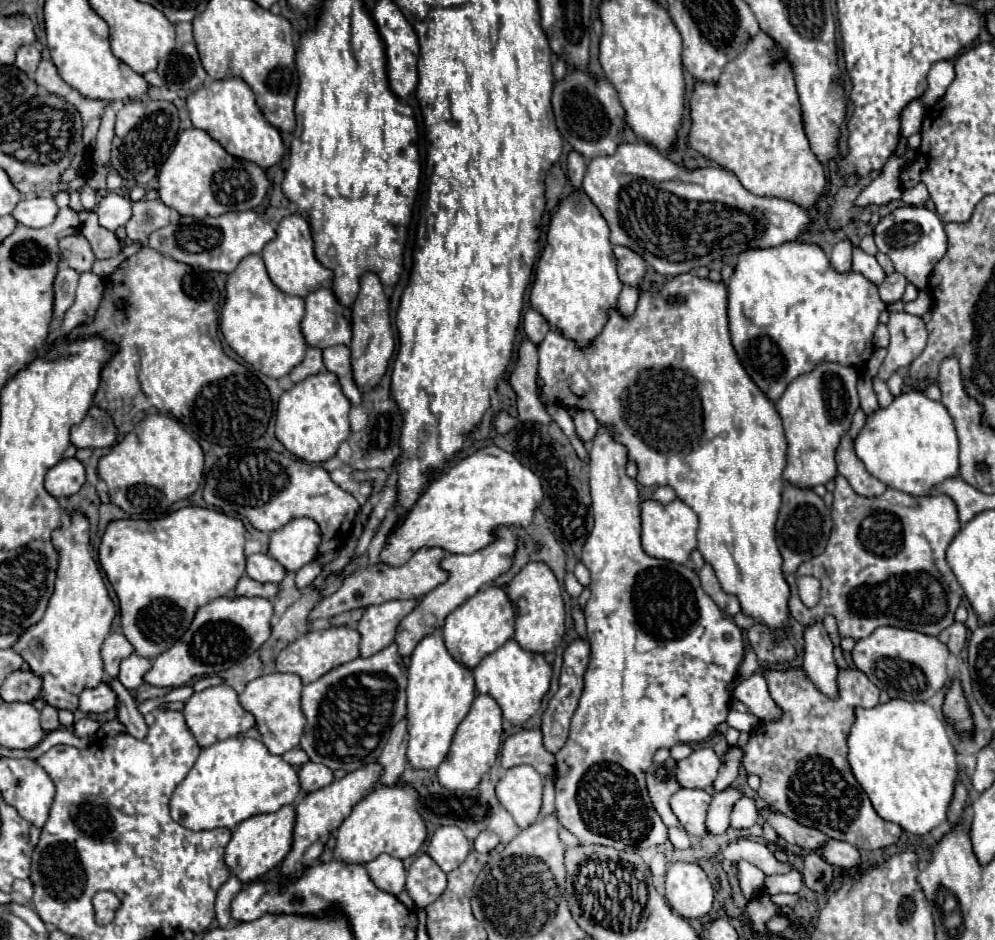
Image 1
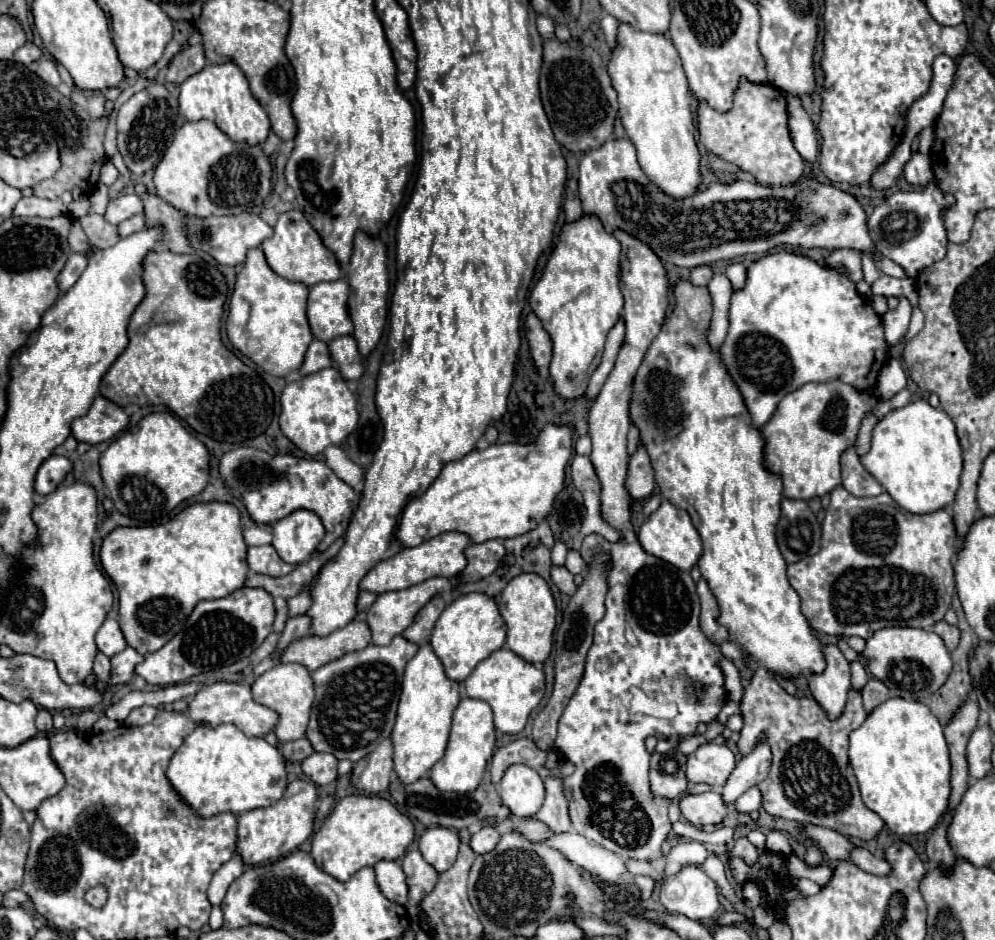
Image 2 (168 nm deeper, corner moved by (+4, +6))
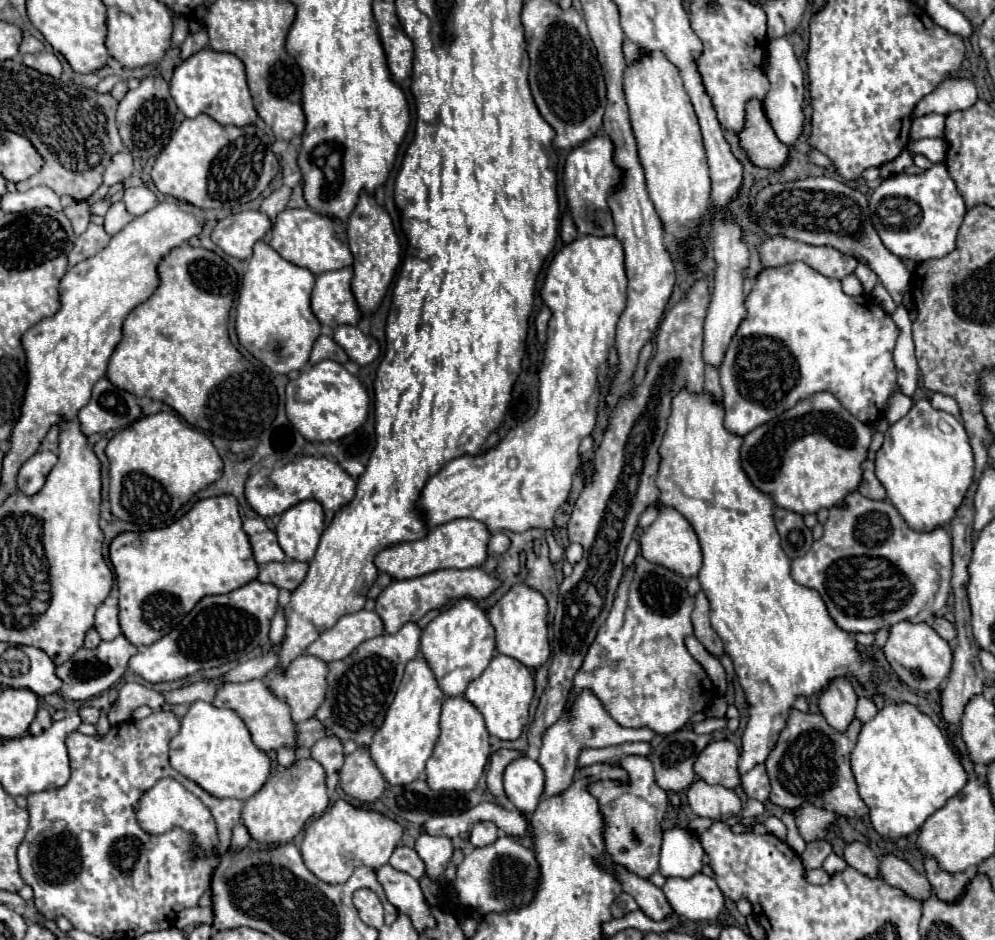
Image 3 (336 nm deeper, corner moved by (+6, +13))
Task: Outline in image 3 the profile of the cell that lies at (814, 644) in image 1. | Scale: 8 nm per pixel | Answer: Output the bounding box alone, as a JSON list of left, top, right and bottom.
[818,678,856,732]

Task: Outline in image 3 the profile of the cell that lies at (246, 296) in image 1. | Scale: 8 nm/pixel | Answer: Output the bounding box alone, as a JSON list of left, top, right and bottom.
[236,240,320,374]

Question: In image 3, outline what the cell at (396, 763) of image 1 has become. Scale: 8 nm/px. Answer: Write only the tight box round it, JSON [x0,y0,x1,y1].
[340,746,386,802]

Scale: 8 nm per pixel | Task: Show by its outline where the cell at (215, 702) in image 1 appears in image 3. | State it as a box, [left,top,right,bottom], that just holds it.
[214,680,296,752]

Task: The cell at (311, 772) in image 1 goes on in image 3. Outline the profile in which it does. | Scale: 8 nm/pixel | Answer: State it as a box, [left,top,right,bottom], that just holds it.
[312,736,344,774]

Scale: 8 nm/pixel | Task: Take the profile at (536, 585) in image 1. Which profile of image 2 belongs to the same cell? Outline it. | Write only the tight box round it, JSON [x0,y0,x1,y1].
[498,573,556,663]

